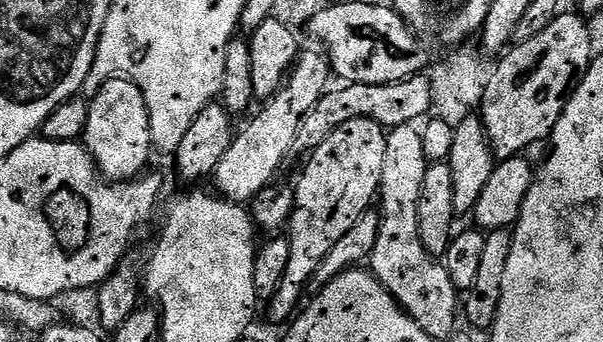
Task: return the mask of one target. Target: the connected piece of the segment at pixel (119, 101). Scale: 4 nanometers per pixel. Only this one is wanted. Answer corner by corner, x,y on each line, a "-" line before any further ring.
109,78
103,88
88,102
86,132
82,139
96,167
113,183
131,182
143,175
148,157
153,157
152,129
146,100
142,92
130,80

